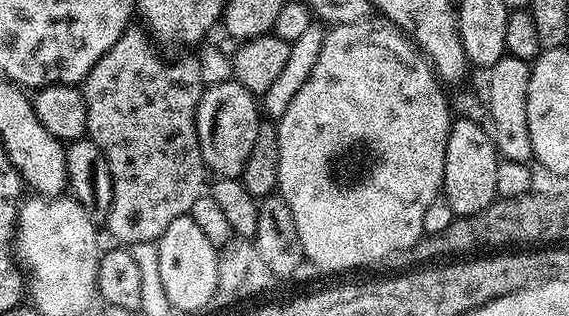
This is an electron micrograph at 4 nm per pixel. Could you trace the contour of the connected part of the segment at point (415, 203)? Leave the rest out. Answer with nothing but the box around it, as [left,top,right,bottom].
[276,17,452,271]

